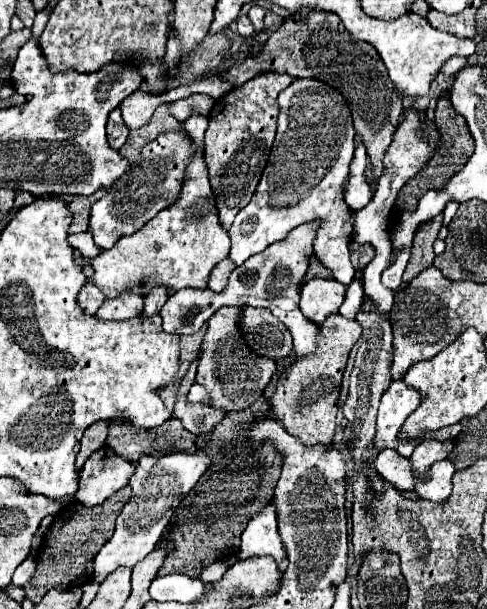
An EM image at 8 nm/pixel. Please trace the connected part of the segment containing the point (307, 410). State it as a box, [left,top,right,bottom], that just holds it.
[270,313,362,447]

